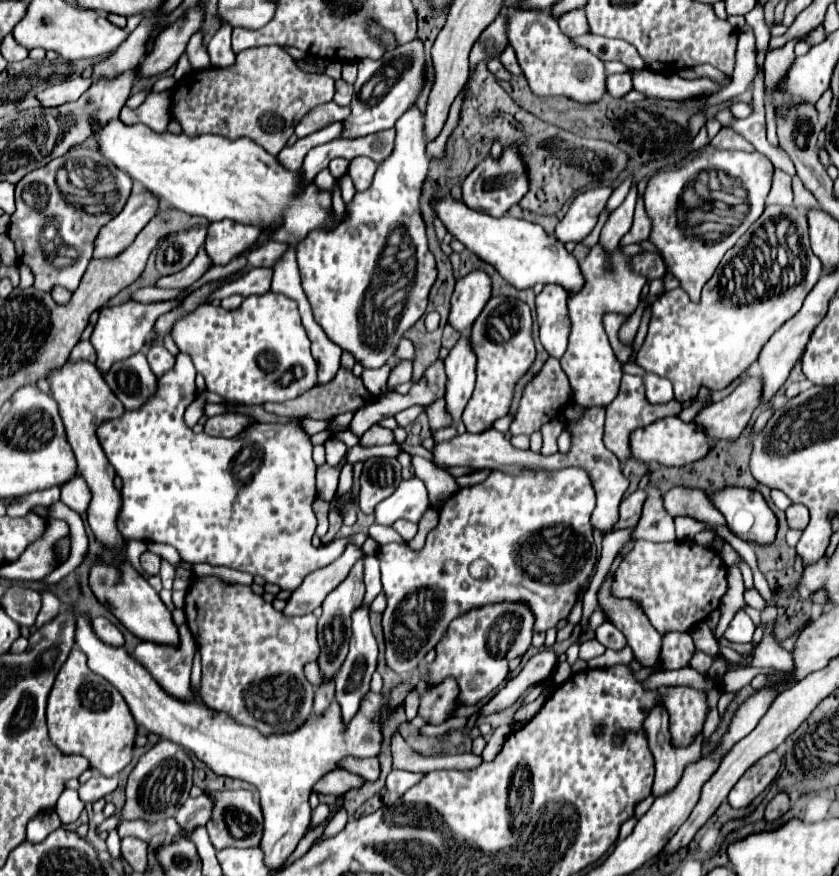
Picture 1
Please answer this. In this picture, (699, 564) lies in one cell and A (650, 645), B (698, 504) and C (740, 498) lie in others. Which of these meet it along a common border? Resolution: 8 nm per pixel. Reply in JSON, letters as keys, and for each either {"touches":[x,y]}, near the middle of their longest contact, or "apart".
{"A":{"touches":[634,602]},"B":"apart","C":"apart"}

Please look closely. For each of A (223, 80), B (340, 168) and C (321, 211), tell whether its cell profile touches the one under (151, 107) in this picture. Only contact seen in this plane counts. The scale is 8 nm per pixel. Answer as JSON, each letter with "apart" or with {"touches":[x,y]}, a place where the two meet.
{"A":{"touches":[169,109]},"B":"apart","C":{"touches":[141,123]}}

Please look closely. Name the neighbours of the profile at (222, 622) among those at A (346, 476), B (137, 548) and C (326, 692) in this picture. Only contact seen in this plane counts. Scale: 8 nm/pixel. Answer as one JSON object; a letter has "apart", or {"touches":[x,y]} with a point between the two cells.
{"A":"apart","B":"apart","C":{"touches":[313,702]}}

